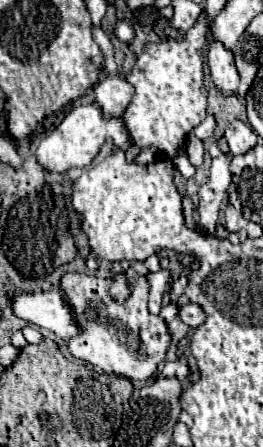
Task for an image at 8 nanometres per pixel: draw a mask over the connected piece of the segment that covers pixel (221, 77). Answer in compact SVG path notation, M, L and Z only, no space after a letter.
M212 41L210 43L210 53L208 53L208 67L210 67L210 77L214 81L214 85L218 87L218 91L228 97L228 95L236 95L238 93L238 85L240 85L240 77L234 65L234 55L232 51L228 51L222 43Z

